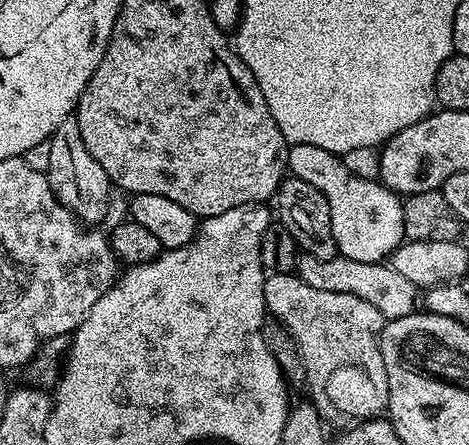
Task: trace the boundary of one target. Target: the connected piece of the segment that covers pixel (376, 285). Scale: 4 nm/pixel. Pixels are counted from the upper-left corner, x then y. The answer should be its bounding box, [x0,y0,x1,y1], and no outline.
[295,254,419,321]

